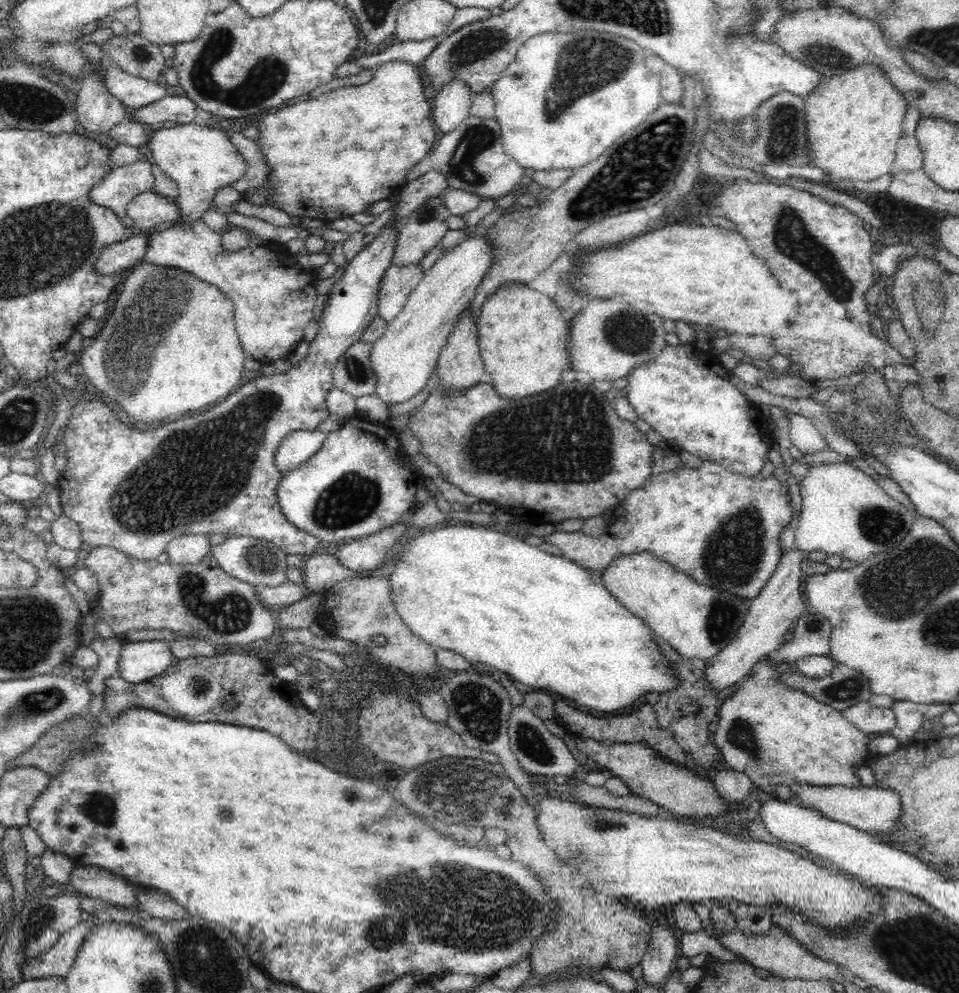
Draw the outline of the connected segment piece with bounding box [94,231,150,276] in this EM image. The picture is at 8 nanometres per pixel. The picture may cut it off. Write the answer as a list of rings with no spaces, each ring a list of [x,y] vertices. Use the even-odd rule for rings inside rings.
[[[136,231],[129,239],[104,247],[100,256],[94,260],[94,273],[116,275],[129,266],[140,264],[148,248],[148,233]]]

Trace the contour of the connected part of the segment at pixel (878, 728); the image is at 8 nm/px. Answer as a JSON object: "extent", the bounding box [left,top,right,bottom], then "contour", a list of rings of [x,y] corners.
{"extent":[841,701,895,736],"contour":[[[862,701],[841,712],[844,718],[856,725],[864,734],[875,736],[887,734],[895,725],[893,709],[878,709],[868,701]]]}

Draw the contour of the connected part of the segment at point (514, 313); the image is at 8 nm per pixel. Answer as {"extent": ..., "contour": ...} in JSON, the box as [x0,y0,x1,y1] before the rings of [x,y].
{"extent":[478,282,571,398],"contour":[[[519,282],[500,284],[484,301],[478,318],[478,344],[487,379],[500,396],[524,398],[554,388],[561,381],[561,373],[571,366],[567,351],[570,318],[554,300]]]}

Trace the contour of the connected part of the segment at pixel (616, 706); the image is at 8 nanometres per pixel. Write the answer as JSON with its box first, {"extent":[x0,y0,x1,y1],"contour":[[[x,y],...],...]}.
{"extent":[388,524,679,716],"contour":[[[465,524],[460,526],[452,526],[450,528],[444,528],[444,526],[440,526],[434,530],[426,530],[426,532],[422,532],[422,534],[414,535],[414,538],[406,544],[401,550],[402,558],[400,558],[400,562],[396,564],[396,568],[392,571],[392,574],[388,577],[391,586],[391,597],[396,609],[396,612],[403,618],[404,624],[412,630],[414,635],[422,640],[425,643],[428,643],[435,649],[444,649],[444,650],[453,650],[454,652],[460,654],[460,656],[464,657],[467,664],[472,663],[480,663],[484,666],[488,665],[490,668],[498,669],[502,673],[506,674],[506,676],[511,680],[518,680],[518,682],[522,682],[522,684],[526,684],[526,686],[532,686],[536,690],[540,692],[548,692],[550,695],[554,696],[556,699],[563,699],[564,702],[568,702],[585,712],[599,715],[599,716],[608,716],[608,715],[620,715],[624,712],[629,712],[630,710],[634,710],[634,708],[638,708],[640,704],[644,703],[648,695],[658,694],[664,695],[666,693],[675,691],[676,687],[679,687],[679,678],[677,678],[677,674],[675,673],[675,666],[673,664],[675,662],[670,661],[664,650],[659,645],[659,642],[656,640],[656,634],[654,631],[650,629],[650,625],[647,622],[644,622],[639,616],[632,614],[631,610],[628,610],[602,583],[596,584],[596,582],[592,581],[590,574],[586,572],[586,570],[582,569],[581,566],[575,564],[574,562],[568,561],[564,557],[560,556],[552,556],[550,554],[546,554],[540,550],[537,546],[528,545],[522,538],[512,537],[507,534],[500,534],[498,532],[494,532],[494,530],[486,530],[486,528],[482,528],[473,524]]]}

